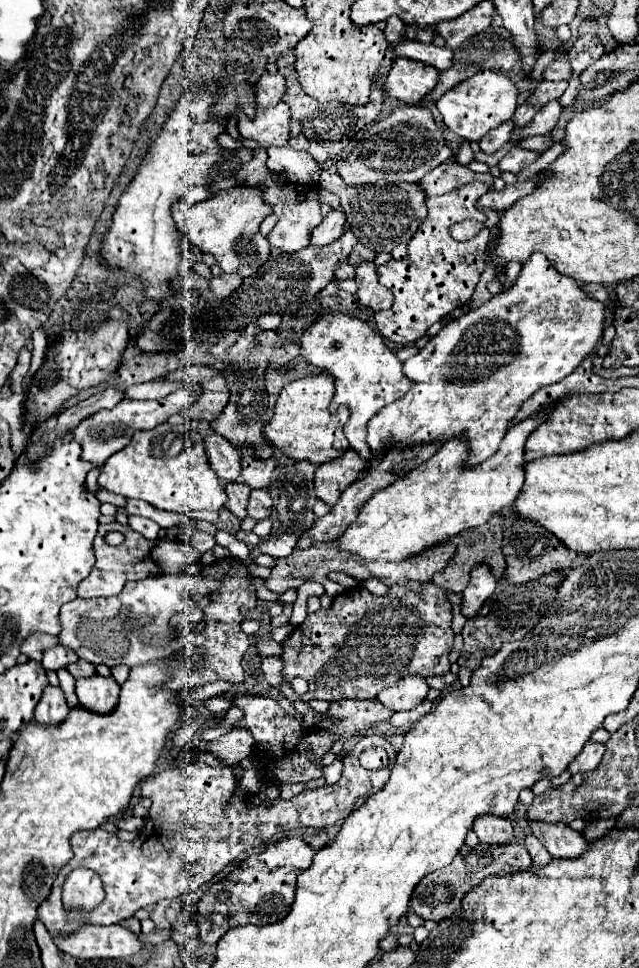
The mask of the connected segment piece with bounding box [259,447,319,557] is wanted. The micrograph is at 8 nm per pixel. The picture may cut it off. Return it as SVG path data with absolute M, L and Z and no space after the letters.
M277 447L273 451L273 459L277 459L277 469L273 471L273 481L277 483L279 489L279 503L277 503L277 513L279 513L279 531L269 537L269 541L259 545L261 553L267 553L271 557L287 557L293 553L299 537L311 529L315 523L313 515L313 503L315 503L315 489L313 489L313 473L319 465L313 465L311 461L291 461L285 457Z

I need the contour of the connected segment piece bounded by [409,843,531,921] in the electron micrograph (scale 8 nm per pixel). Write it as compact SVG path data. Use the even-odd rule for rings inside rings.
M523 843L477 845L477 847L463 845L459 849L455 861L449 867L439 869L437 873L429 873L429 877L423 877L417 883L417 889L413 891L413 897L411 897L411 903L409 903L409 911L421 915L423 919L441 921L445 917L451 917L459 909L463 895L469 889L473 889L475 885L479 885L487 875L509 873L509 871L517 871L517 869L529 869L529 865L531 865L531 855L527 853Z

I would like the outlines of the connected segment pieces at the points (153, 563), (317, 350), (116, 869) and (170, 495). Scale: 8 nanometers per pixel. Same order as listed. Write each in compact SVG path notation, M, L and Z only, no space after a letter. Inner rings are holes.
M113 521L109 525L99 525L97 537L93 541L93 553L95 553L97 561L95 561L89 577L85 577L85 581L81 581L81 585L77 587L77 597L117 595L117 593L121 593L121 589L125 587L127 581L155 577L155 575L181 575L185 565L199 561L199 555L189 541L163 541L163 539L149 541L149 539L141 537L141 533L129 529L129 525L121 525L117 521ZM107 531L121 531L125 535L125 541L119 547L107 545L103 539Z
M327 313L319 317L319 321L303 333L301 349L307 363L331 373L337 379L329 411L333 413L333 408L340 404L349 405L351 417L343 427L343 433L359 457L369 461L373 453L365 441L365 425L371 417L377 415L381 407L403 397L411 387L409 377L403 373L403 363L385 345L383 337L373 327L369 327L369 323L345 313Z
M199 761L185 767L165 769L149 777L141 787L141 795L149 797L153 805L145 815L137 839L121 841L113 833L101 833L101 829L77 831L71 837L71 849L75 855L59 871L51 893L37 907L39 919L47 925L53 937L57 931L69 933L79 923L69 917L69 913L63 913L61 903L61 885L67 873L75 867L89 867L97 871L105 887L105 901L93 909L85 921L93 921L95 925L113 925L133 917L135 911L155 905L161 899L173 899L188 893L196 904L215 876L241 853L269 841L279 831L305 827L327 829L337 821L343 821L355 805L355 791L343 781L343 777L335 785L305 789L293 799L277 797L269 807L265 803L255 805L251 803L251 793L239 785L237 777L233 777L233 769L209 767Z
M167 423L147 431L137 431L125 449L105 461L99 485L111 493L141 499L157 509L175 513L193 513L203 509L221 511L227 503L225 485L207 463L203 437L193 435L189 427L169 427Z

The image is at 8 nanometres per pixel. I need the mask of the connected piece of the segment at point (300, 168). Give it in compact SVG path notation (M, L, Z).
M269 147L267 167L275 173L287 175L289 181L301 185L313 185L313 175L319 173L319 163L307 151L295 151L291 147Z

